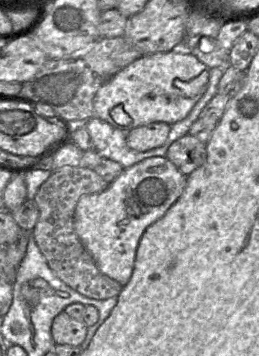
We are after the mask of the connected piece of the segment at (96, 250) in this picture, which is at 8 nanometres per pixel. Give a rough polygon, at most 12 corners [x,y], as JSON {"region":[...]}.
{"region":[[166,156],[80,197],[74,231],[103,274],[130,281],[143,233],[187,176]]}

